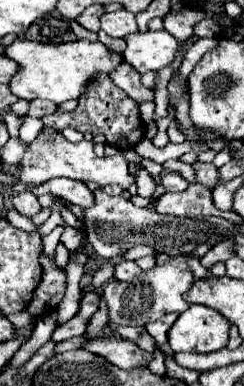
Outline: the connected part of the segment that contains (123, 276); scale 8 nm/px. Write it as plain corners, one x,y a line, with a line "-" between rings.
123,259
123,261
117,263
117,267
115,267
115,277
117,277
119,281
131,281
131,279
137,277
139,273
141,273
141,267
139,267
135,261

